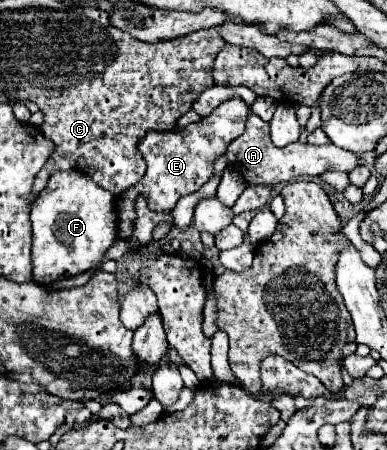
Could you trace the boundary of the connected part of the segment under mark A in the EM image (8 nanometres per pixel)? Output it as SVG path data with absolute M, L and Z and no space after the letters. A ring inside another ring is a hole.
M252 112L248 114L244 134L240 134L228 146L226 158L228 158L230 168L236 170L238 174L242 174L248 184L268 184L268 186L274 186L280 182L294 182L294 180L308 178L308 176L322 176L324 172L330 172L330 170L340 170L340 172L348 174L348 172L352 172L352 168L356 168L360 164L360 156L356 156L354 152L342 150L342 148L334 146L332 142L324 144L324 146L310 146L310 144L294 142L284 148L276 148L270 140L268 124Z

